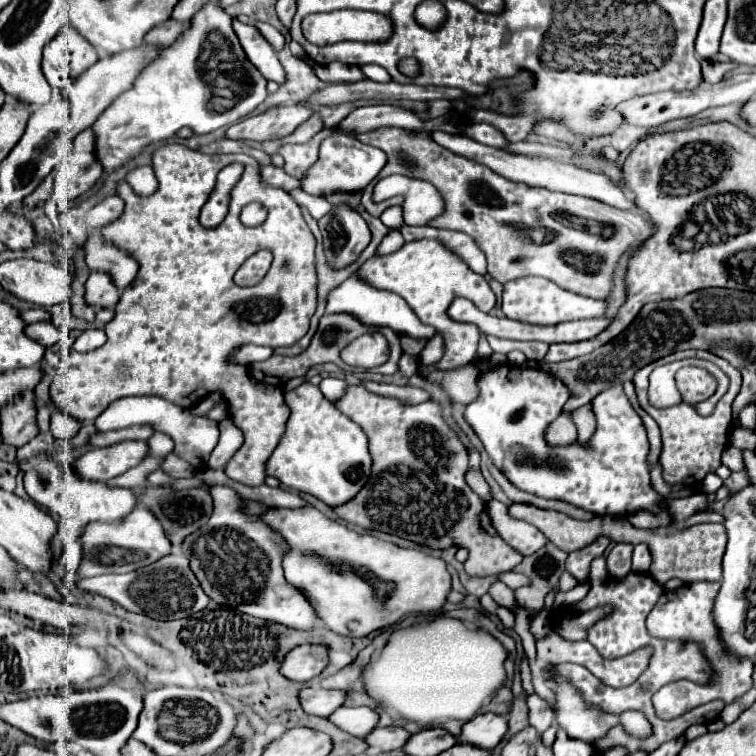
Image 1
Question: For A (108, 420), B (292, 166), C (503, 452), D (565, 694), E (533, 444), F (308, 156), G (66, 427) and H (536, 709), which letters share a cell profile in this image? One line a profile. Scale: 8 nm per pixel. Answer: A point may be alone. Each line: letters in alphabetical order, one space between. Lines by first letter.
A
B F
C E
D
G
H

